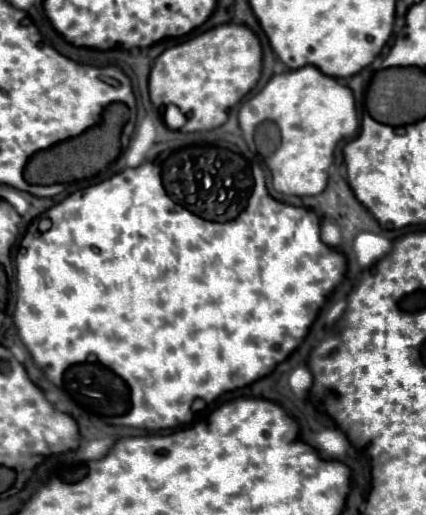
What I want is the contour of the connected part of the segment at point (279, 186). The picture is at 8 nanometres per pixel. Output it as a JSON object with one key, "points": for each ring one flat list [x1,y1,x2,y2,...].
{"points":[[314,65,274,75,260,93,256,93,240,107,238,121,246,143,266,159,266,165,272,171,274,189,284,195,320,195,328,183,328,169,332,165,336,145,342,139,356,135,358,131,358,115,352,89,334,77,326,77,326,73]]}

